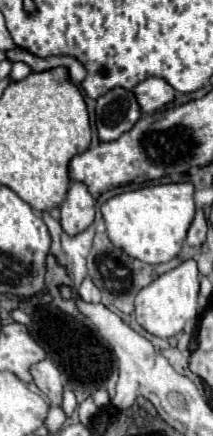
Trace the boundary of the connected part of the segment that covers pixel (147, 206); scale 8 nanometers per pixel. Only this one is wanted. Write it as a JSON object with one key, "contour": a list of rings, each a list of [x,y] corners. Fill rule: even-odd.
{"contour":[[[154,184],[138,190],[118,194],[102,204],[102,216],[106,222],[106,234],[112,244],[118,244],[128,256],[134,256],[146,264],[162,264],[178,256],[188,226],[194,218],[194,186],[184,184]]]}

